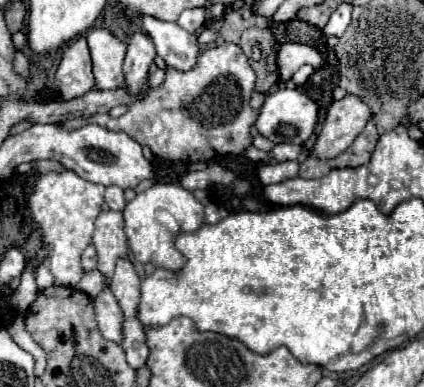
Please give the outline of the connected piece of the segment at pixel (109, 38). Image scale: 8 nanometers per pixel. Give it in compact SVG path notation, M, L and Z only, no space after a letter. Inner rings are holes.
M92 28L88 34L88 48L94 64L94 78L98 90L112 90L124 84L122 62L126 44L106 28Z

